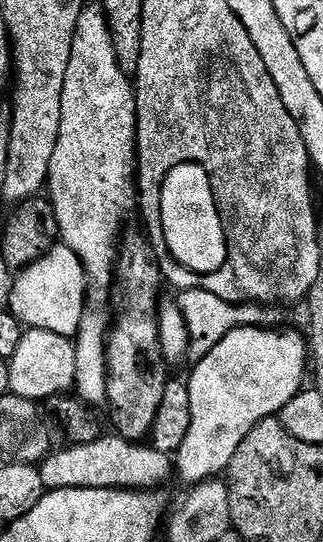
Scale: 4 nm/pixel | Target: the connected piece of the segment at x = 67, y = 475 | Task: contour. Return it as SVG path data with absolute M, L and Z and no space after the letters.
M103 433L88 444L63 445L44 463L38 464L39 476L47 491L61 489L155 489L173 475L172 456L139 441L122 439L114 433Z

